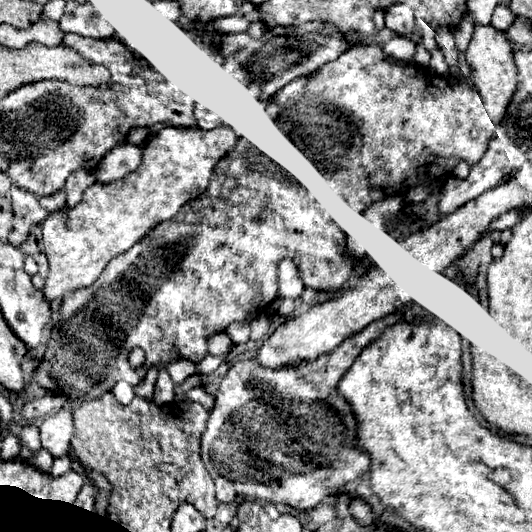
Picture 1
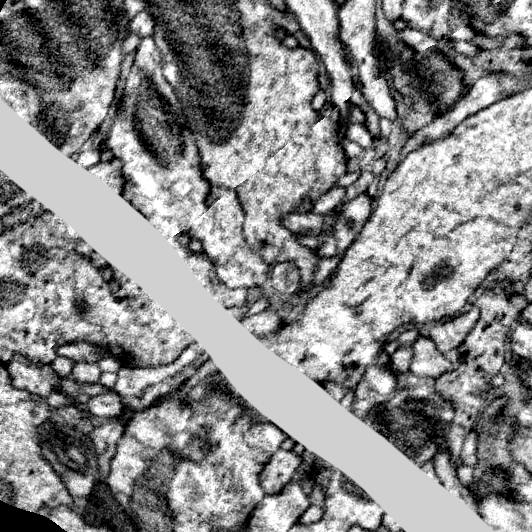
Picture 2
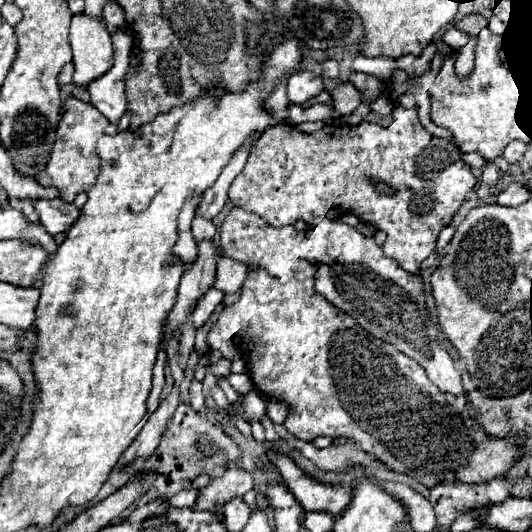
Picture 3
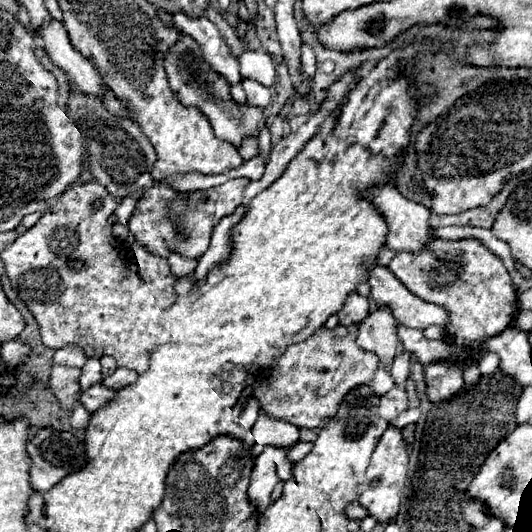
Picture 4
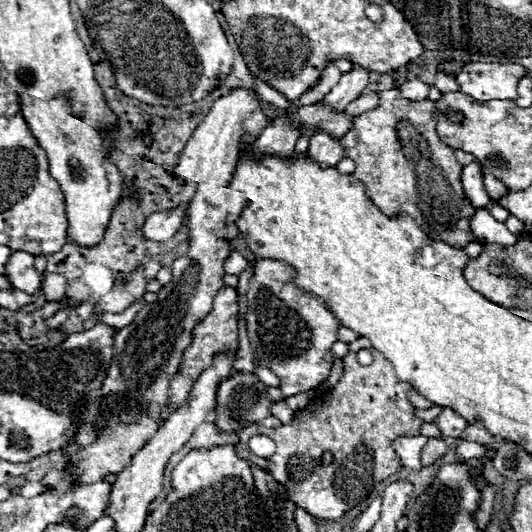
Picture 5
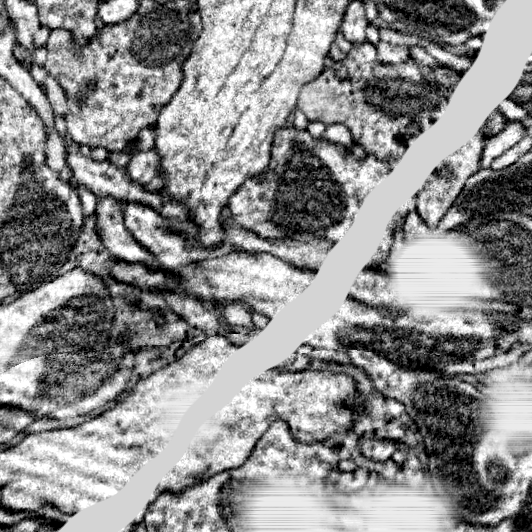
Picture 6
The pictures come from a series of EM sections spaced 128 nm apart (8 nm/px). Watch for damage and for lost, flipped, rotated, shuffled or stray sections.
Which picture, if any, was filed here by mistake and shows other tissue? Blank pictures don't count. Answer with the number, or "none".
none

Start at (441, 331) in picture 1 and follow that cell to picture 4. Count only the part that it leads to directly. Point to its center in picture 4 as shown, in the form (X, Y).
(301, 247)

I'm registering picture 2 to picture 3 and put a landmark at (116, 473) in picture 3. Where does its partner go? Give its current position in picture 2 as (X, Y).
(499, 101)

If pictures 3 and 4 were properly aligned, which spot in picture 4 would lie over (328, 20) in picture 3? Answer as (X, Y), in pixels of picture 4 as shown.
(68, 459)

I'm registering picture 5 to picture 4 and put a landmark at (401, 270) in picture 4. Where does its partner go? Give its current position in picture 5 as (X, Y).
(286, 94)

